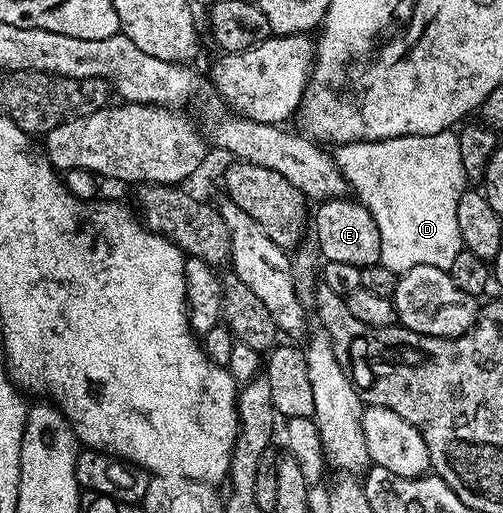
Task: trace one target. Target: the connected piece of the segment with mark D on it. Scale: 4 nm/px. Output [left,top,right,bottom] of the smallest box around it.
[335,130,467,274]

